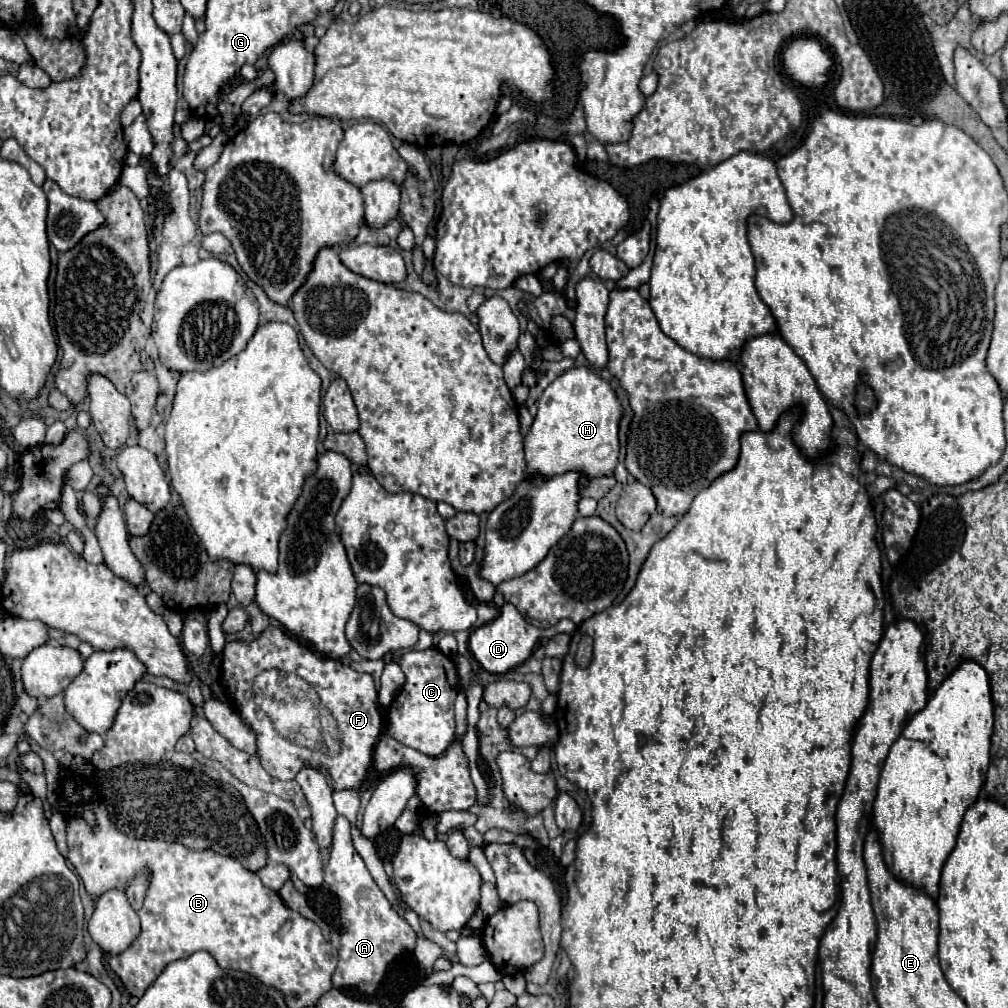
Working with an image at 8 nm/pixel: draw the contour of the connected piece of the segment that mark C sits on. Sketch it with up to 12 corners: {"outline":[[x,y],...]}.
{"outline":[[438,648],[406,652],[386,732],[426,756],[454,738],[458,672]]}

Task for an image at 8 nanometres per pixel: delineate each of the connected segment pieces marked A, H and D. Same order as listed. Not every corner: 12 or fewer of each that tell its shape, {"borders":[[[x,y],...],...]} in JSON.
{"borders":[[[336,818],[326,886],[344,934],[334,986],[378,984],[414,950],[400,918]],[[586,366],[544,390],[528,474],[612,474],[624,416]],[[512,604],[470,634],[476,662],[504,674],[540,640]]]}

